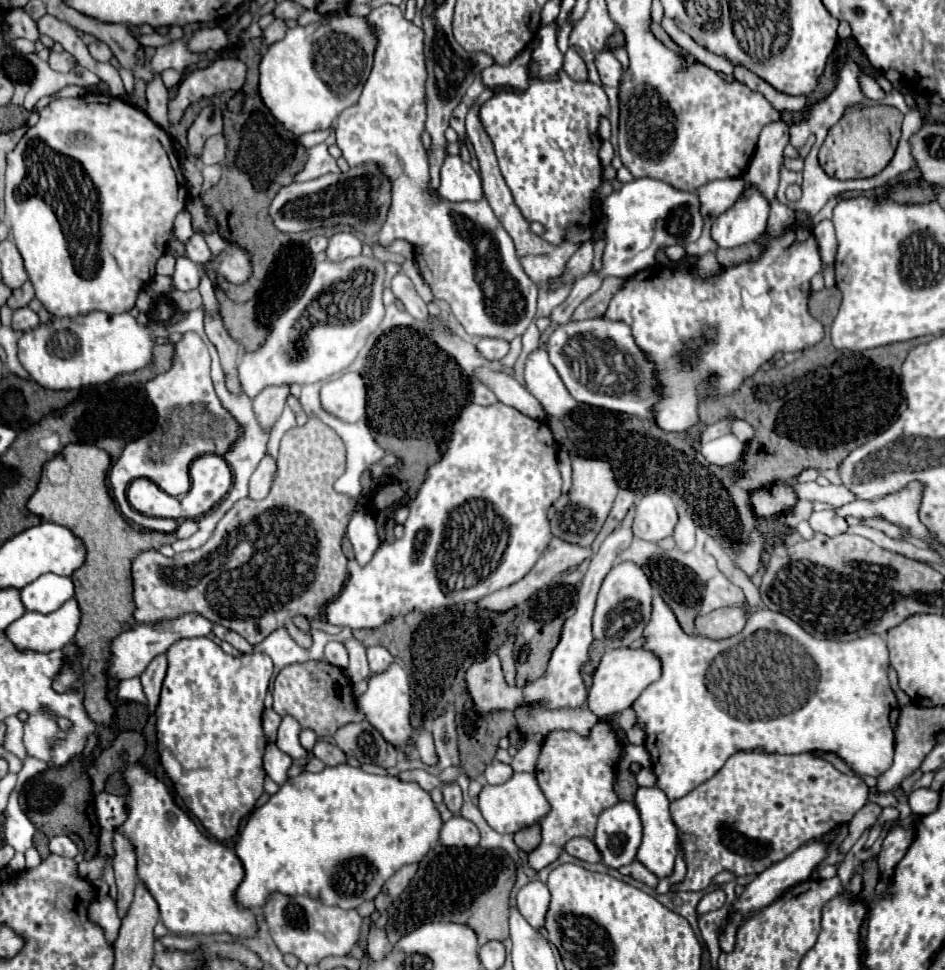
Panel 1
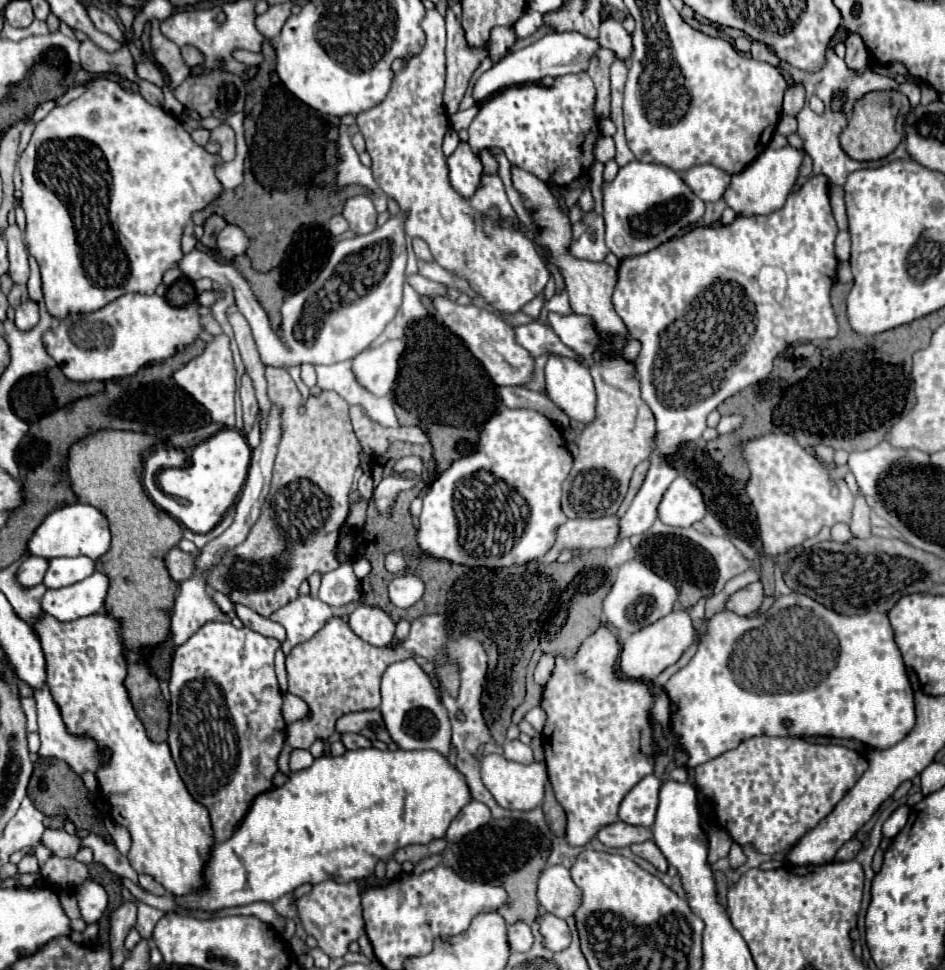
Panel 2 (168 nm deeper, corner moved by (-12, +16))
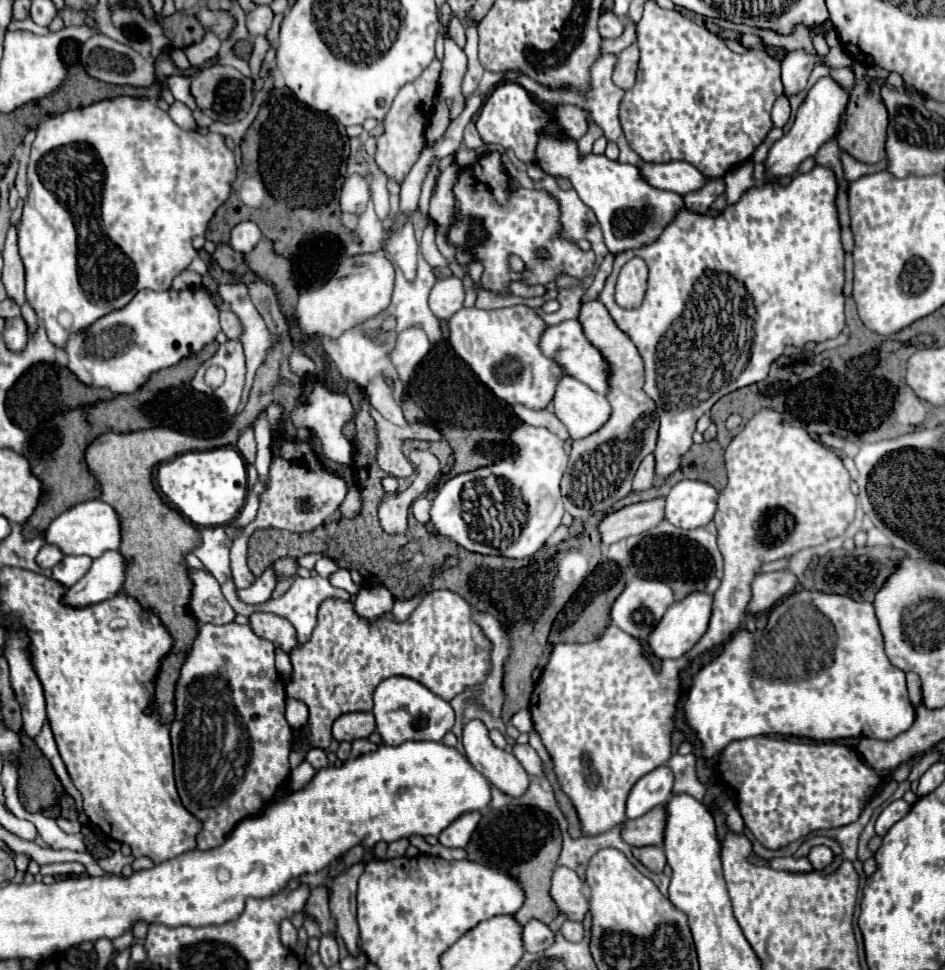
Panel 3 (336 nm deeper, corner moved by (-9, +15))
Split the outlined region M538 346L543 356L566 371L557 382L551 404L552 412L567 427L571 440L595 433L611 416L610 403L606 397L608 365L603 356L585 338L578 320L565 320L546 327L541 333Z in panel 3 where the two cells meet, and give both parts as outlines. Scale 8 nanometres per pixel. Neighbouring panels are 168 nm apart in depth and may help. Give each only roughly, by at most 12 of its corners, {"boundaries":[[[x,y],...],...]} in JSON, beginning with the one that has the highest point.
{"boundaries":[[[578,320],[546,327],[543,356],[593,391],[608,392],[608,365]],[[568,374],[551,410],[571,440],[595,433],[611,416],[606,395]]]}

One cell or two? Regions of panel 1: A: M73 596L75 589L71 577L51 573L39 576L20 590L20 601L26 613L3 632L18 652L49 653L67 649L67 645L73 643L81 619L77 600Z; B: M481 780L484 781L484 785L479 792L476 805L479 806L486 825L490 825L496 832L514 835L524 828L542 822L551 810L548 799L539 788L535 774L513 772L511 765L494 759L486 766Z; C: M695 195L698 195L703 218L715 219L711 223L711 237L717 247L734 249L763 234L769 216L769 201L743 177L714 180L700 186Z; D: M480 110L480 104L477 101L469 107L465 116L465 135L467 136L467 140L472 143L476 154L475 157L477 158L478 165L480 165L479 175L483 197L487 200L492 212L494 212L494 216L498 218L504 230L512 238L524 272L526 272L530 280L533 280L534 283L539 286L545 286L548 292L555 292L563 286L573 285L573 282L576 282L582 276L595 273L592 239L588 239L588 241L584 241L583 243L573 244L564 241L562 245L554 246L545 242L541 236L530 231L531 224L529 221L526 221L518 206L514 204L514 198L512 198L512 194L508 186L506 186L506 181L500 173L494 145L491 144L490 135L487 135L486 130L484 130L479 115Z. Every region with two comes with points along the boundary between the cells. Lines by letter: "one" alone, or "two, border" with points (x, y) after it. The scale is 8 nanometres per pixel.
A: two, border (72, 597), (48, 613), (26, 611)
B: two, border (513, 772), (501, 783), (496, 785), (484, 784)
C: two, border (748, 184), (742, 198), (738, 199), (715, 219)
D: two, border (582, 243), (567, 260), (563, 270), (558, 275), (551, 277), (544, 285)

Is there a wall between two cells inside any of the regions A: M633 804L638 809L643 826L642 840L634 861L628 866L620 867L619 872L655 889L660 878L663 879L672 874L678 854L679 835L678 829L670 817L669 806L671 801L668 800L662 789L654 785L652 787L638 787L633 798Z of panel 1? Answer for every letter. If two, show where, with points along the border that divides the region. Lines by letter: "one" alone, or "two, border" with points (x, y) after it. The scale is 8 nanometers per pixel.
A: two, border (635, 859), (637, 858), (659, 878)

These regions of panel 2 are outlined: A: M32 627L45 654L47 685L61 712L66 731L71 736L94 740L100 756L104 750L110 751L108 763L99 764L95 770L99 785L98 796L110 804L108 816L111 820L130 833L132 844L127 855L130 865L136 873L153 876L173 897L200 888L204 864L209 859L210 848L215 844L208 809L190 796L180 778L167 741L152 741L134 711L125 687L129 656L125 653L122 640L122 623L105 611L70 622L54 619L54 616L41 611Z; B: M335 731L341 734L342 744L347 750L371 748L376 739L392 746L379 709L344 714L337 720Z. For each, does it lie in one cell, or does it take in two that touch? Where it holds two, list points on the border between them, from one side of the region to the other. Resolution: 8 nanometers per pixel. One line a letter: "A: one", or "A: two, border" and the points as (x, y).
A: one
B: two, border (341, 734), (345, 732), (361, 733), (371, 741)

